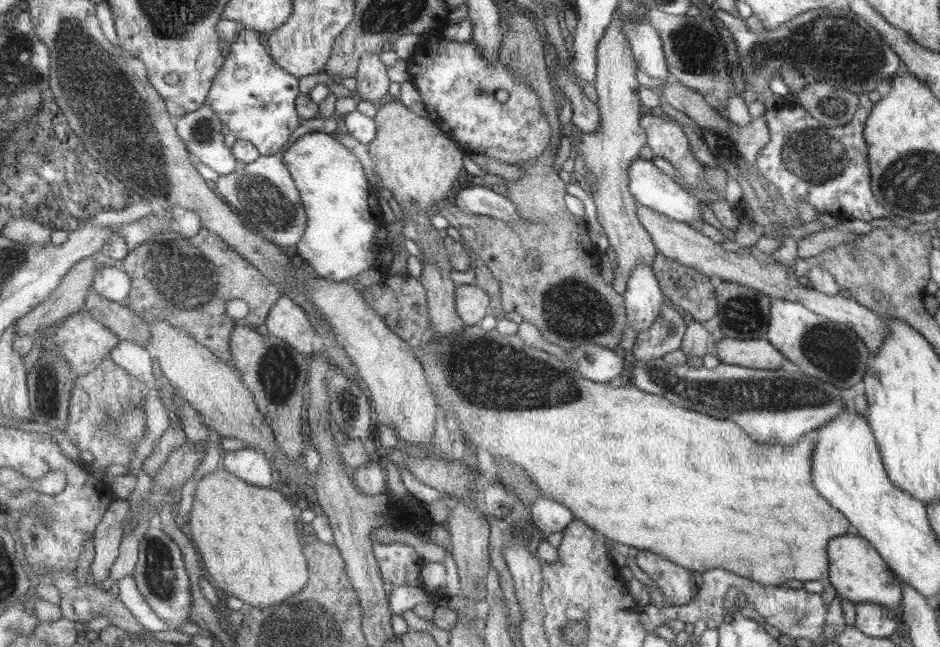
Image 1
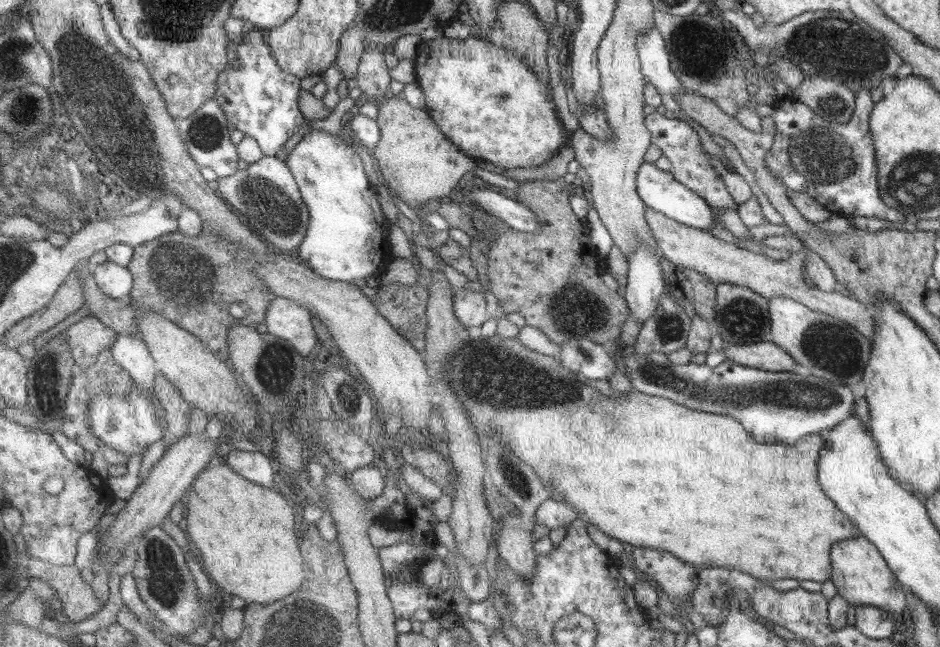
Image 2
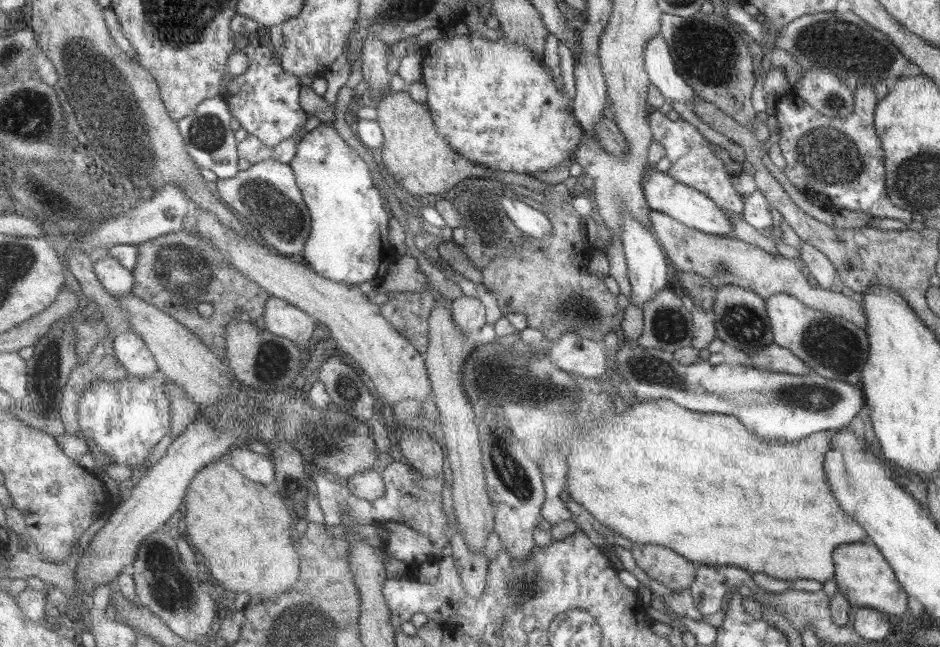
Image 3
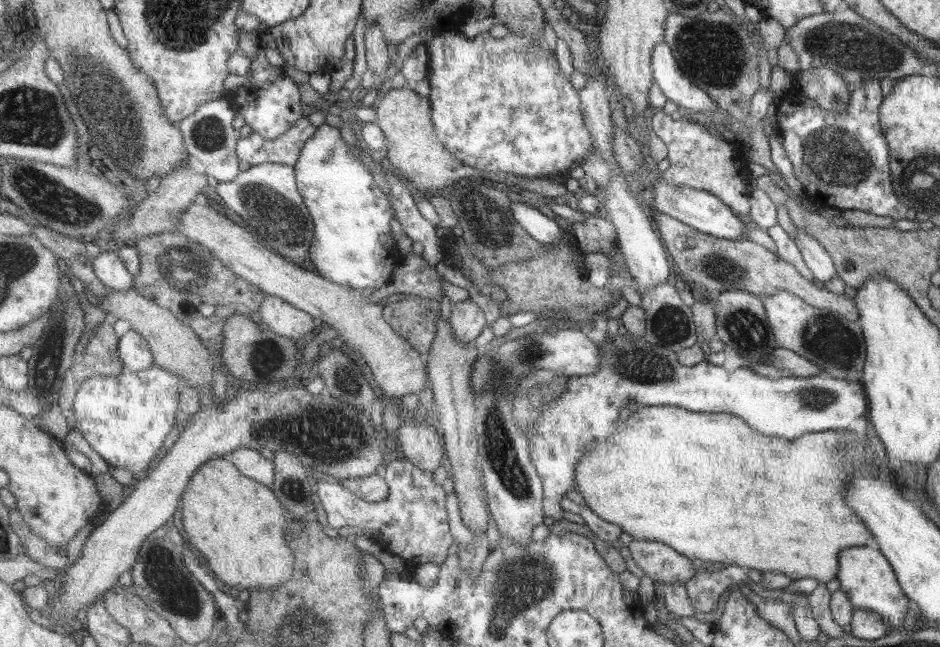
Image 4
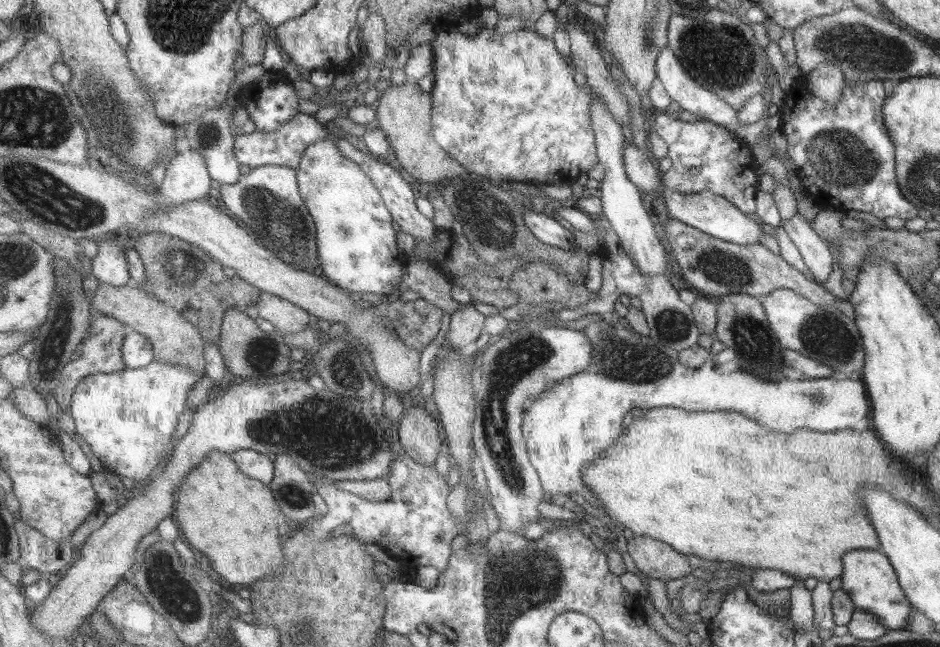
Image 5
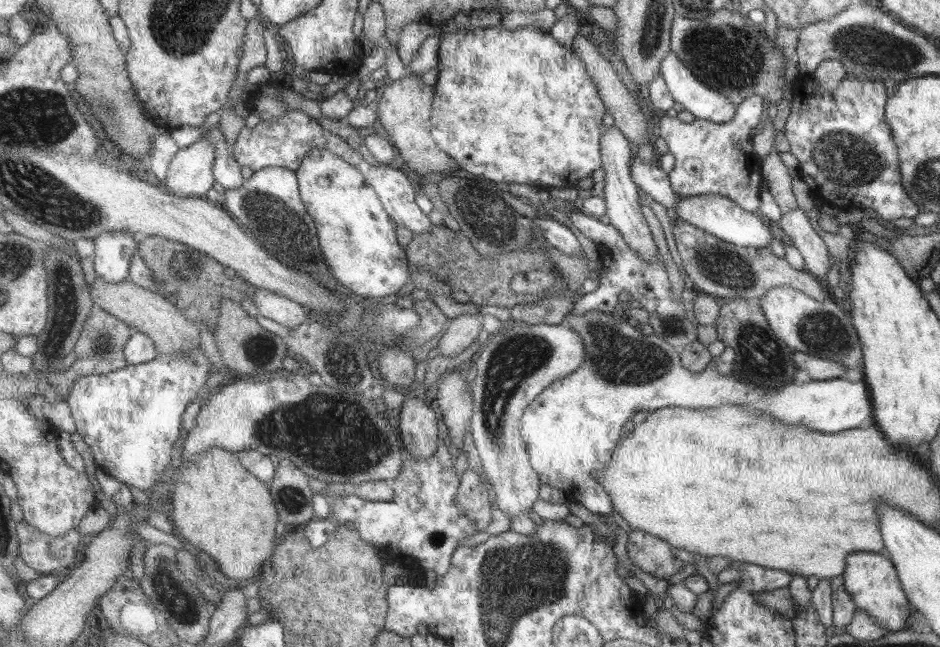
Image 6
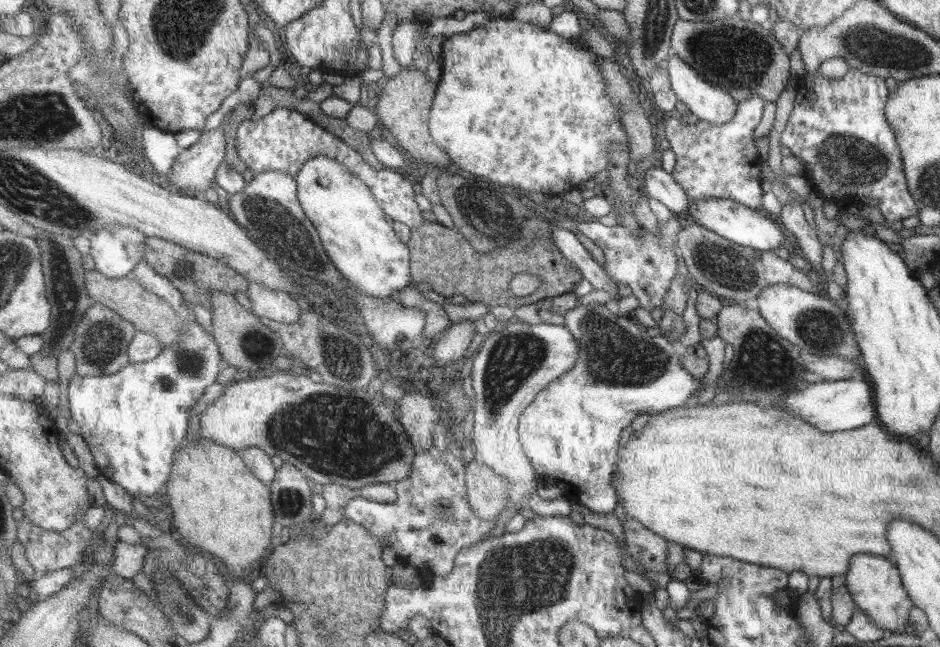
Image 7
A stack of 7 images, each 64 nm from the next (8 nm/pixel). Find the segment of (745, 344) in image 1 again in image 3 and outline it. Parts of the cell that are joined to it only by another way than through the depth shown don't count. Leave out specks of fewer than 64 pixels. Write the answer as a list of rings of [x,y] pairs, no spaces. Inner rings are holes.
[[[769,344],[763,350],[759,350],[755,354],[747,354],[747,356],[751,358],[753,366],[773,370],[775,374],[807,376],[811,372],[811,368],[801,358],[797,358],[793,352],[789,352],[777,344]]]

